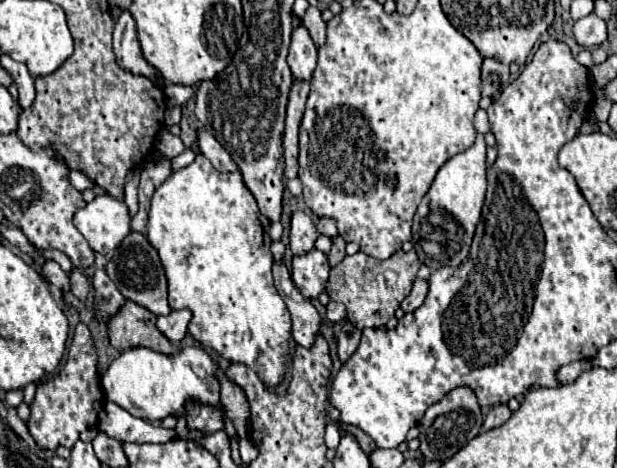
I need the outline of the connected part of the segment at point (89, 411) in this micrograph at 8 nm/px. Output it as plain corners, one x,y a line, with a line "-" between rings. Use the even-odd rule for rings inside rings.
79,323
73,335
73,343
69,347
69,357
65,367
47,381
37,383
37,393
31,407
31,417
27,421
27,429
31,437
43,449
57,449
59,445
73,447
79,439
81,431
97,425
97,407
95,403
103,401
103,393
99,387
97,375
97,353
87,325

